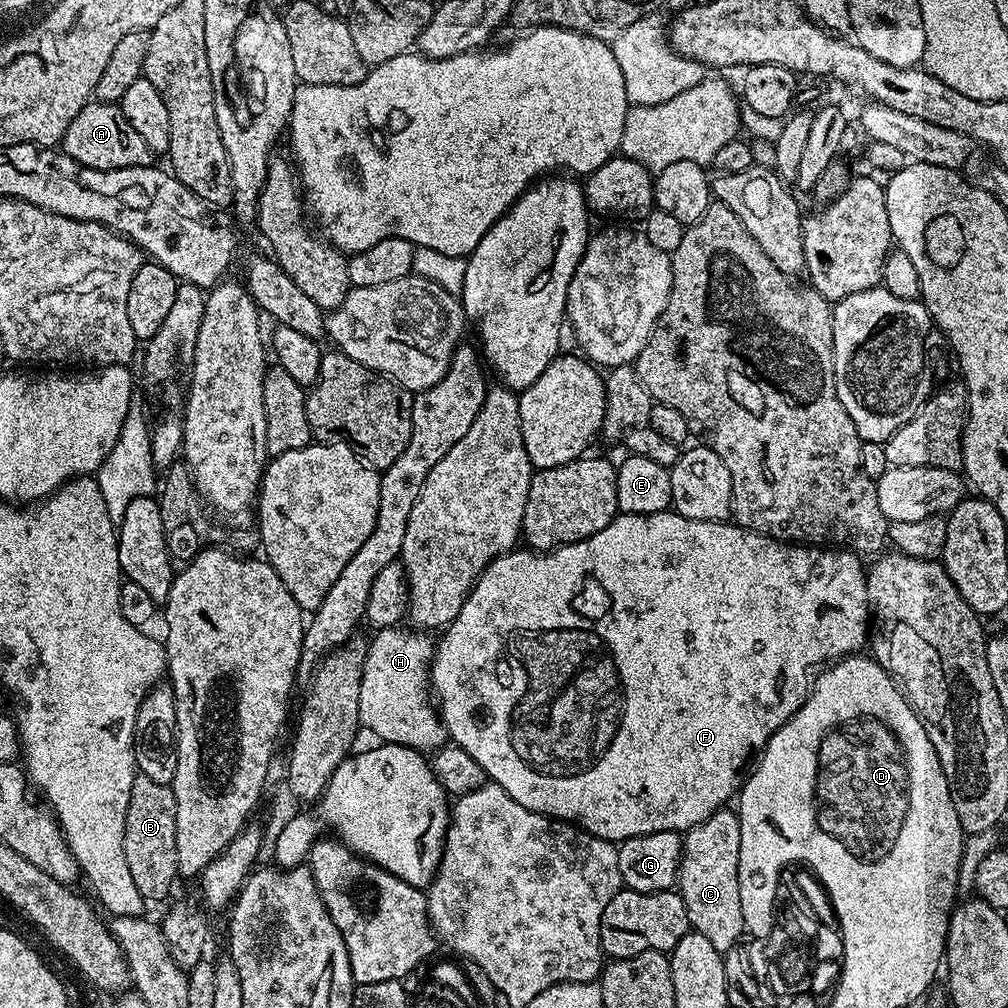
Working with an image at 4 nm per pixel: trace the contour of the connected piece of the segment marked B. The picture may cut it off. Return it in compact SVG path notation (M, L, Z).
M137 775L130 806L126 814L124 831L126 866L134 877L134 886L145 901L160 900L178 880L178 846L176 845L176 799L167 784L150 782L150 778Z

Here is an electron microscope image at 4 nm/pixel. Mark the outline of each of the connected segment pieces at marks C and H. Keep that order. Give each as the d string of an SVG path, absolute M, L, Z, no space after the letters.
M721 810L710 814L710 818L706 818L698 826L683 833L684 849L680 855L678 881L678 891L686 906L691 931L703 934L714 945L714 950L718 950L721 954L731 953L735 949L732 947L739 942L740 936L745 935L742 902L738 898L738 846L742 842L740 818L735 811L728 811Z
M403 627L381 628L367 645L362 670L362 690L358 694L361 725L369 728L377 741L401 744L425 754L435 753L449 743L448 729L430 699L430 669L434 640L424 630L403 632Z

